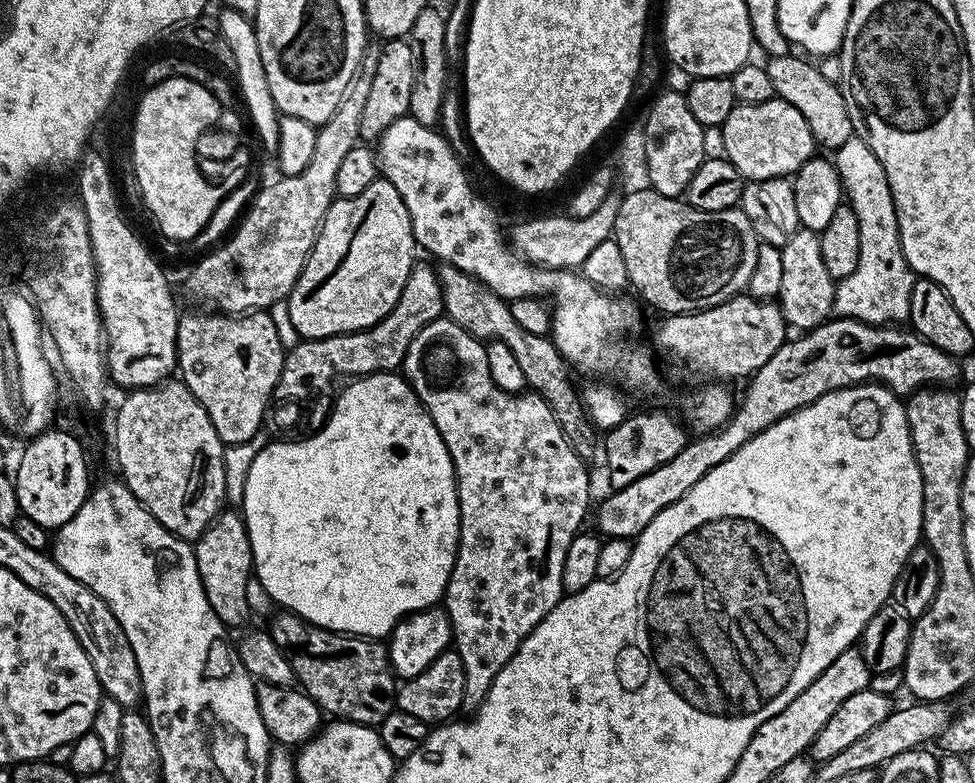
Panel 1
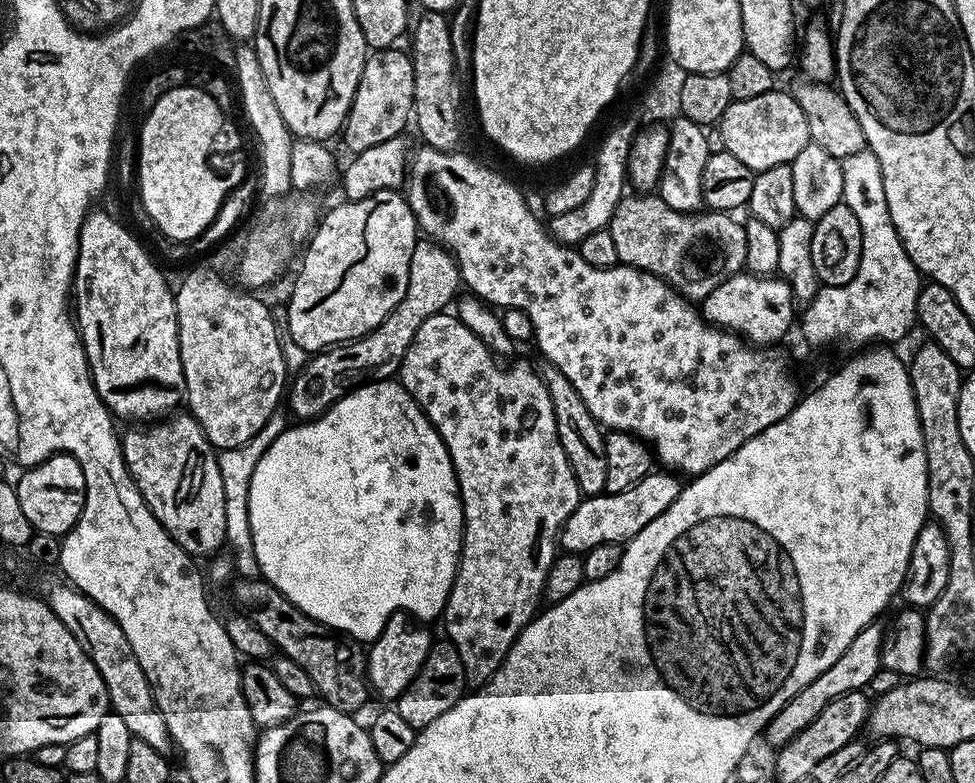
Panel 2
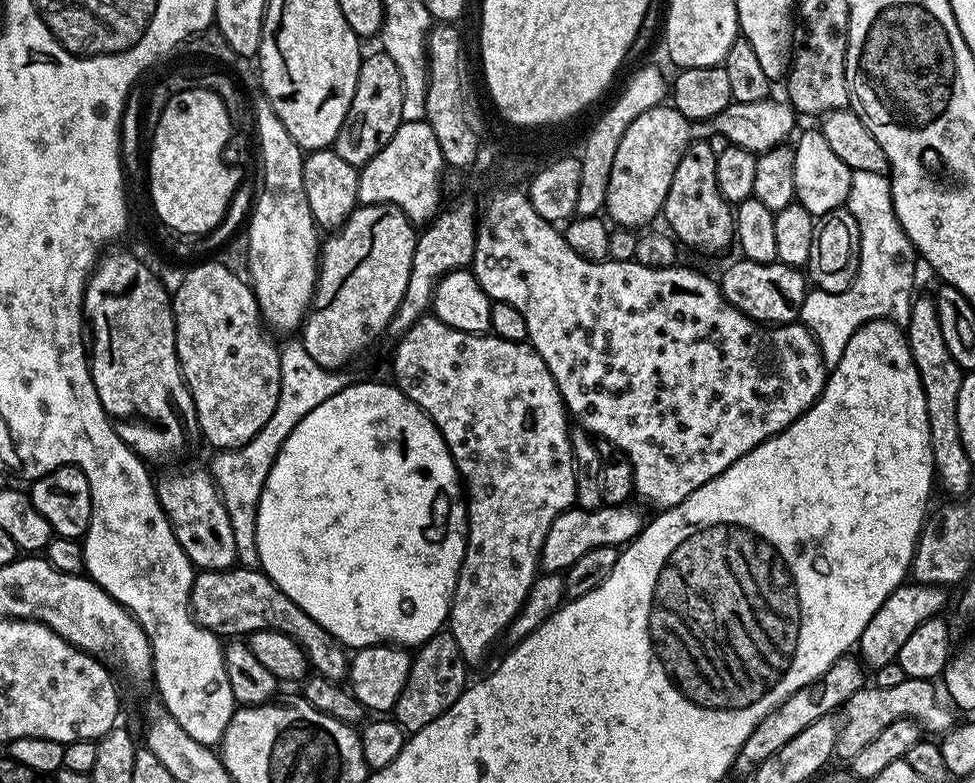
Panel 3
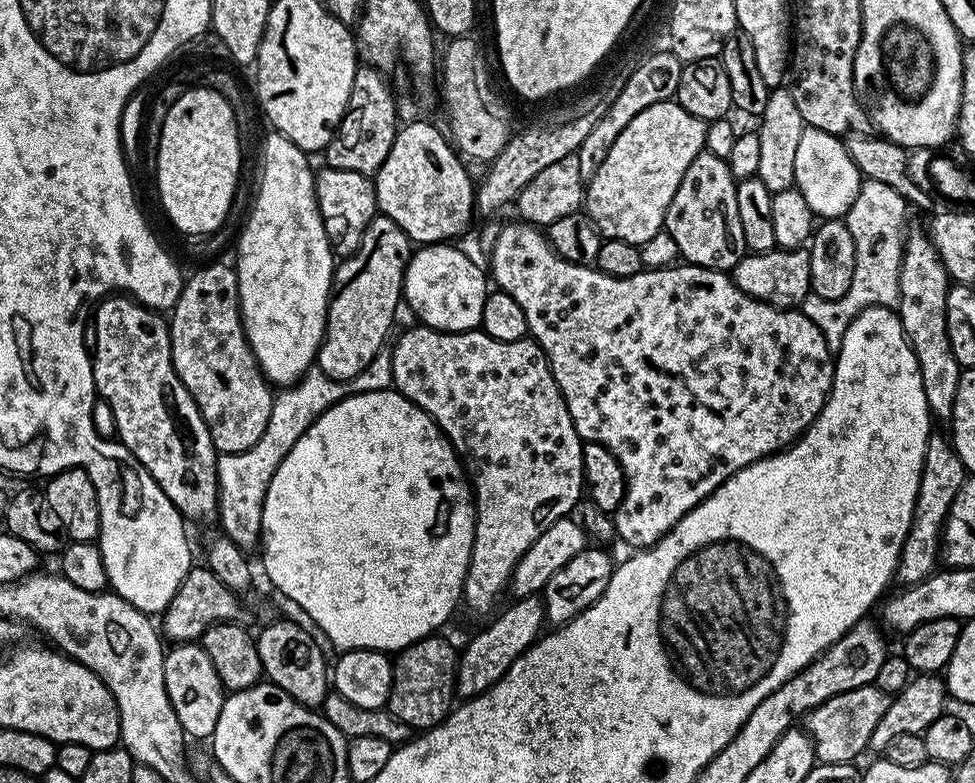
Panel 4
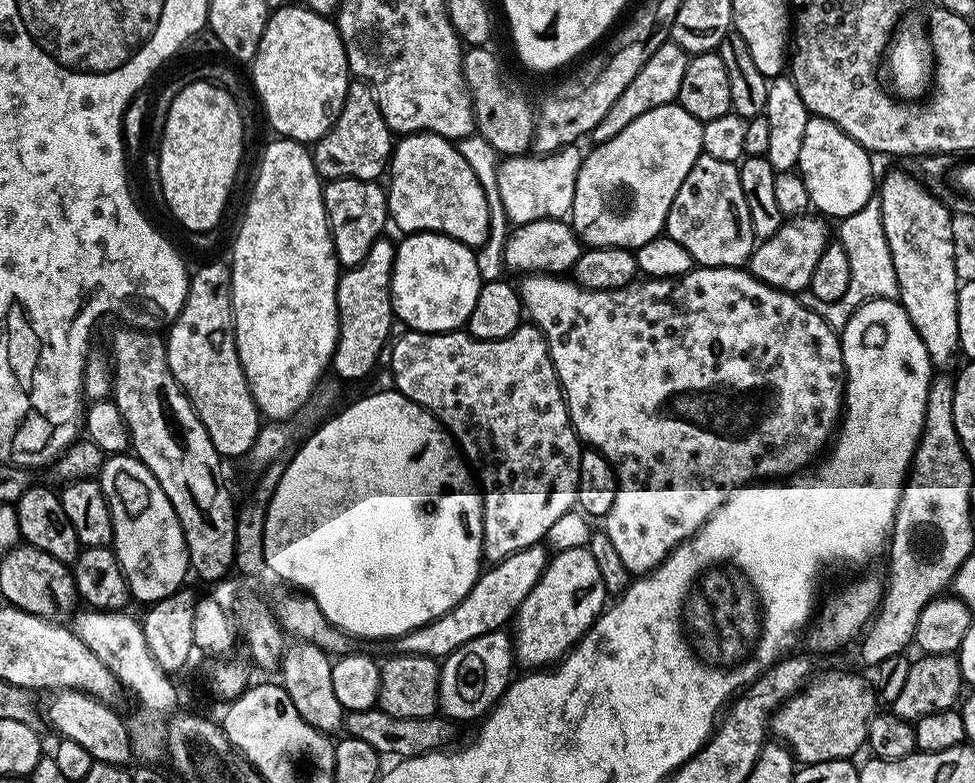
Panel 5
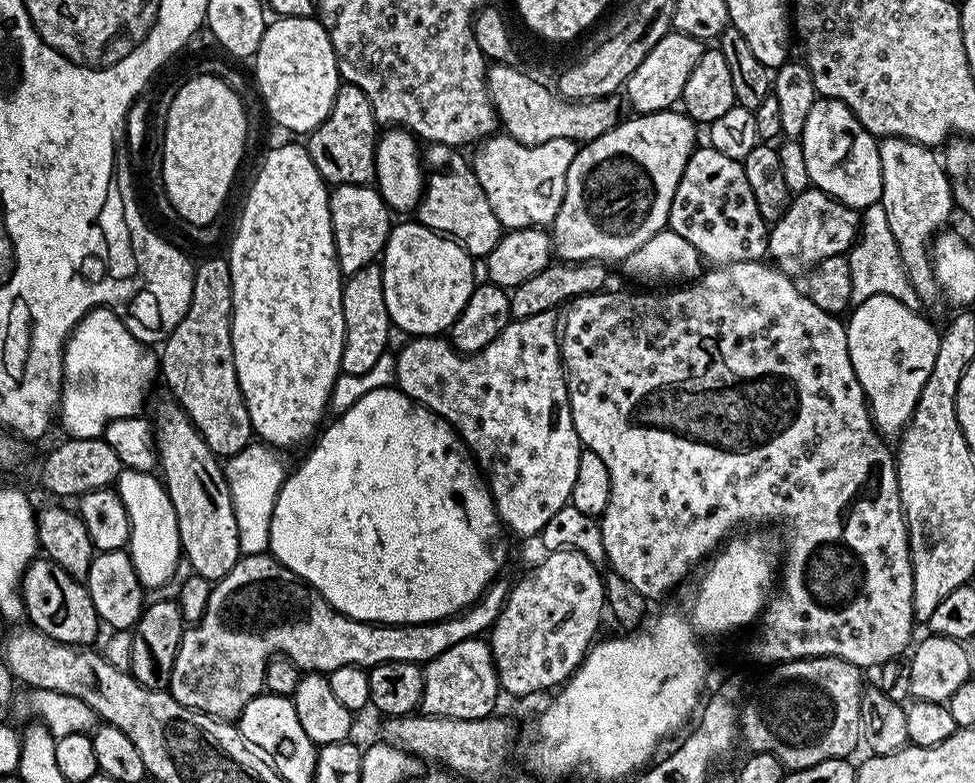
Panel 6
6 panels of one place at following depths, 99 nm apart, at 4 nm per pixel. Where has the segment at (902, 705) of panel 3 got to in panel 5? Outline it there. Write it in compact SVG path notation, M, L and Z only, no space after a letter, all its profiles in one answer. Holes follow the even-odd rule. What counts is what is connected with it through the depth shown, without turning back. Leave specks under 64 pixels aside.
M828 672L825 676L819 676L809 680L796 695L788 697L770 721L771 735L779 743L785 744L793 757L804 766L855 757L855 752L865 747L868 724L878 711L876 690L865 677L863 680L852 672Z

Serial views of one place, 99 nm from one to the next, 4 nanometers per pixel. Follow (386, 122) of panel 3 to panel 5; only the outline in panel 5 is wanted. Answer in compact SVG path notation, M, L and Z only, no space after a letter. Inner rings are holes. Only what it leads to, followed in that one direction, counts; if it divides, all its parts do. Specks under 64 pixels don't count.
M353 79L346 90L346 98L338 118L333 122L331 130L321 140L315 141L311 153L316 172L325 181L342 178L379 181L389 171L393 147L394 133L386 126L386 118L382 118L382 110L378 110L378 102L371 88L363 80Z

